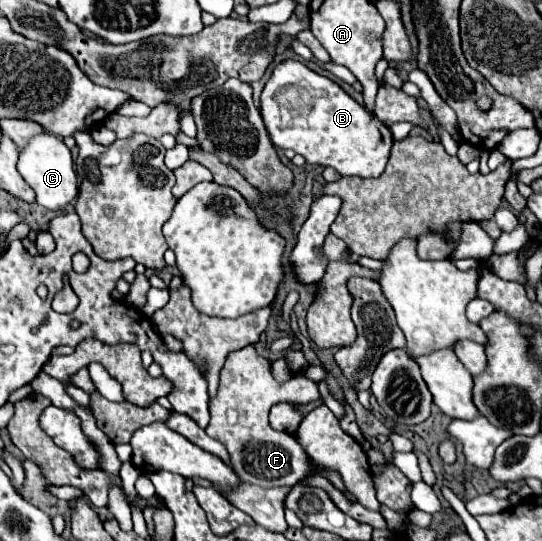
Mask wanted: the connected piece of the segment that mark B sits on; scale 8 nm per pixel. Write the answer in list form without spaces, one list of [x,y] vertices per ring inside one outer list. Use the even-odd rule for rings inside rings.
[[[284,60],[274,68],[268,84],[262,90],[260,112],[262,112],[266,130],[270,134],[270,140],[276,148],[280,150],[290,148],[296,154],[302,154],[308,164],[332,166],[342,176],[378,178],[384,172],[384,166],[390,156],[390,148],[394,144],[392,132],[388,126],[376,120],[366,108],[362,108],[354,98],[350,98],[336,82],[312,72],[308,66],[296,60]]]

